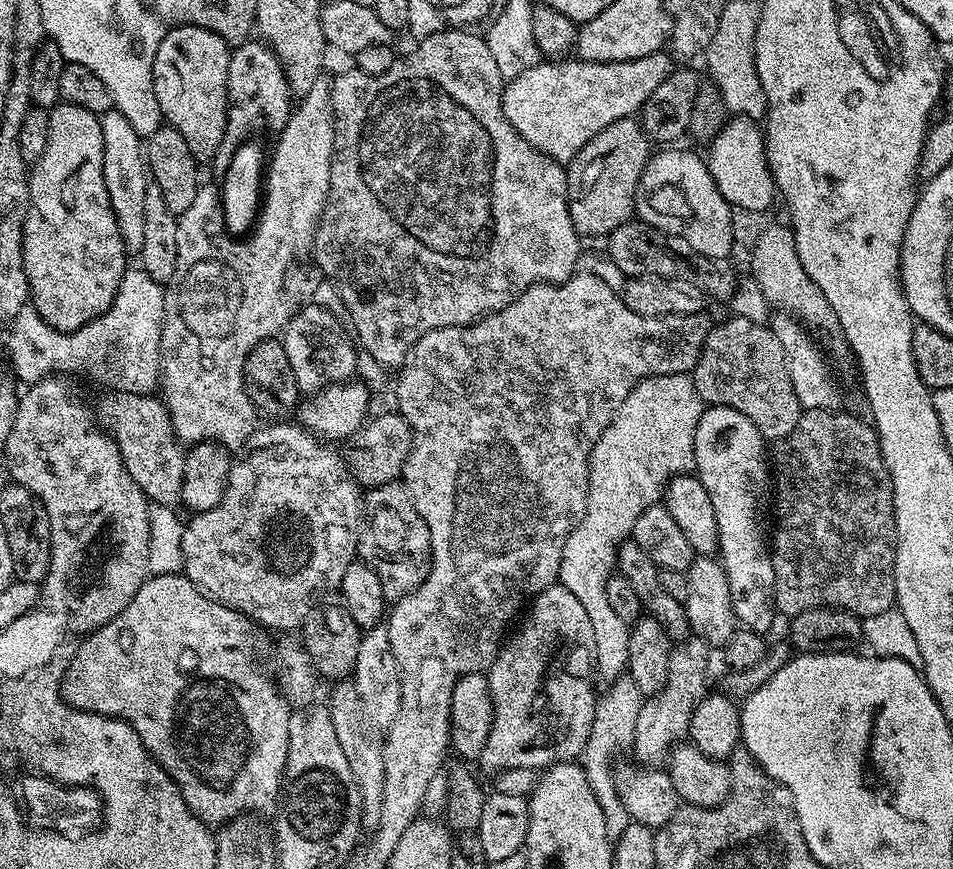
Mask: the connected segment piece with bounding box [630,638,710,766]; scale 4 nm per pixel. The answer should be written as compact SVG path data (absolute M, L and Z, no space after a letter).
M689 638L673 647L670 653L670 670L662 690L655 696L647 697L640 705L638 726L634 726L634 738L630 745L630 752L636 755L637 765L663 765L669 752L687 737L690 718L698 702L709 691L708 651L709 645L700 638Z

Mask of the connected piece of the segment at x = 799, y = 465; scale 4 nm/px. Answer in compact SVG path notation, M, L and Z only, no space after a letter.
M809 408L801 415L798 426L794 426L794 430L790 430L790 434L786 438L775 441L774 448L776 453L771 453L770 460L774 465L774 524L776 520L776 536L771 537L770 551L772 553L772 565L774 566L774 586L776 587L776 611L781 617L791 618L802 614L806 610L814 610L815 608L841 608L847 612L854 613L858 617L873 616L874 614L882 614L882 610L890 610L896 602L896 583L894 582L894 562L896 561L896 515L894 514L894 490L892 489L892 479L886 470L886 462L882 458L882 450L880 449L880 440L876 437L875 427L867 419L859 420L856 416L839 416L836 410L826 408Z

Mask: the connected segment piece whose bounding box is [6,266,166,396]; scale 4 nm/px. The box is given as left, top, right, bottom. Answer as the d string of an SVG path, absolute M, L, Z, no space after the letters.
M129 267L112 305L97 320L73 332L54 330L35 308L26 306L12 320L6 333L15 379L27 386L53 374L85 372L90 379L105 384L105 389L139 396L153 395L160 383L165 291L165 285L154 282L143 267Z

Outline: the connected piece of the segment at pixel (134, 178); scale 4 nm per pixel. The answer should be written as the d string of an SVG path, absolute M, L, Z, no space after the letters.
M115 110L100 116L102 126L102 146L104 147L104 181L114 218L118 222L120 237L129 253L138 254L142 250L142 233L146 231L144 211L146 210L146 186L150 173L146 167L146 156L142 151L142 138L126 122L126 118Z

